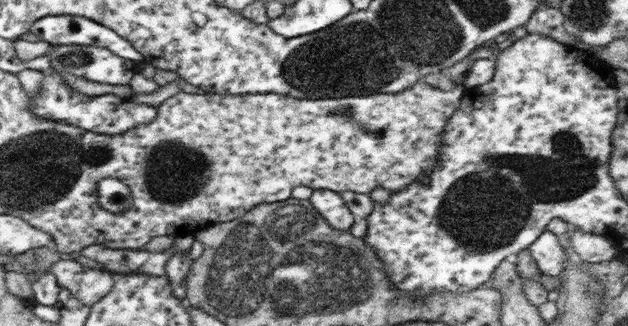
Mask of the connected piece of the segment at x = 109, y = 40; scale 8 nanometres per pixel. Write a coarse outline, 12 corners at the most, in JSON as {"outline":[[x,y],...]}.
{"outline":[[44,16],[31,32],[49,47],[98,46],[144,60],[130,41],[82,16]]}

